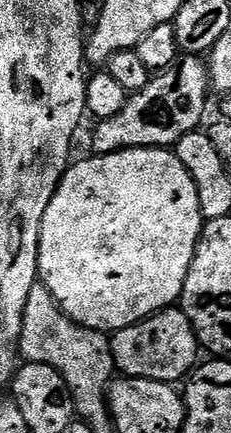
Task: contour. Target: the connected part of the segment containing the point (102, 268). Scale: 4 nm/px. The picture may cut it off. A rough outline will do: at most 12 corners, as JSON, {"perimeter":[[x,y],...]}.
{"perimeter":[[174,150],[68,166],[39,279],[114,333],[182,300],[205,220]]}

